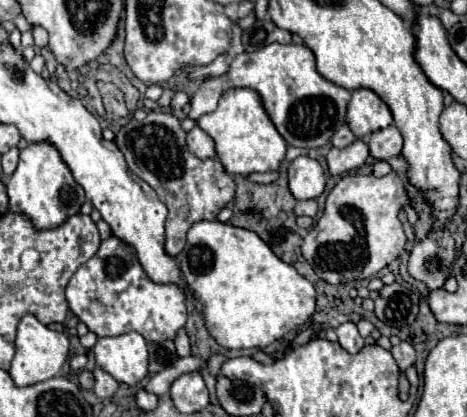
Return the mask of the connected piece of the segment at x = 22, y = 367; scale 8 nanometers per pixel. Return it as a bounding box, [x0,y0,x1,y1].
[8,314,68,386]

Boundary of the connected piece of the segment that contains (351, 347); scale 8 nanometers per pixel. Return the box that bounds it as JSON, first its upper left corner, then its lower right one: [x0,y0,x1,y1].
[336,322,364,354]

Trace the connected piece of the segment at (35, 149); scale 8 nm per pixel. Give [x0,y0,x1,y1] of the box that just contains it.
[6,142,84,230]

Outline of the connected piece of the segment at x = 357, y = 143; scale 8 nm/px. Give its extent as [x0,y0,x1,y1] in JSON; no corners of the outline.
[326,138,370,176]

